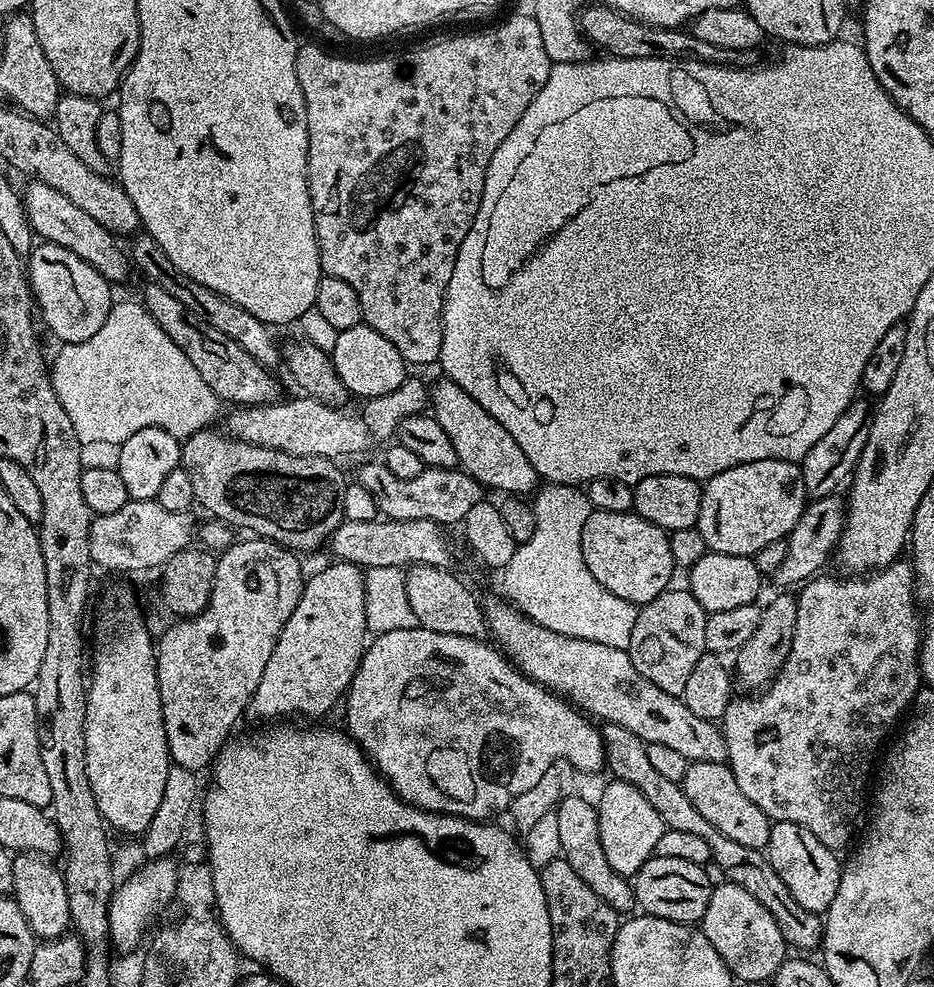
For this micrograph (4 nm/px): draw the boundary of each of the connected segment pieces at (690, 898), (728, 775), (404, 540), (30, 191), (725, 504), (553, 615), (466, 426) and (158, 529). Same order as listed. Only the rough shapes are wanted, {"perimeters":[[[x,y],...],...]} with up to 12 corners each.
{"perimeters":[[[651,856],[637,905],[675,924],[703,921],[714,880],[703,864]],[[689,763],[686,798],[726,838],[767,849],[773,821],[727,763]],[[345,520],[330,549],[361,569],[448,568],[433,520]],[[23,190],[41,241],[90,262],[119,286],[130,256],[115,235],[58,190]],[[759,460],[703,481],[711,551],[755,557],[809,500],[799,463]],[[544,482],[507,599],[546,630],[628,649],[637,605],[582,558],[587,491]],[[440,378],[430,412],[485,489],[528,494],[536,471],[498,418]],[[129,500],[96,516],[97,569],[159,569],[194,540],[192,512]]]}

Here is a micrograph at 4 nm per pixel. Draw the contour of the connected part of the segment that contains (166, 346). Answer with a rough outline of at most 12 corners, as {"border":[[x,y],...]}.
{"border":[[143,303],[64,344],[52,385],[81,445],[183,442],[222,402]]}

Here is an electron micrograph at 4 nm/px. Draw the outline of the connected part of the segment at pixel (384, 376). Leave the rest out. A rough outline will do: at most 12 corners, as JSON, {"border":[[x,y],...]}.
{"border":[[363,322],[338,332],[330,355],[353,397],[385,396],[406,362]]}

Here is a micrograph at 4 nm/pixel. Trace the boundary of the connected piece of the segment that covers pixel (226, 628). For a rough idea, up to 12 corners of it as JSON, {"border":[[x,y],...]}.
{"border":[[237,539],[208,604],[156,644],[171,761],[207,769],[304,589]]}

